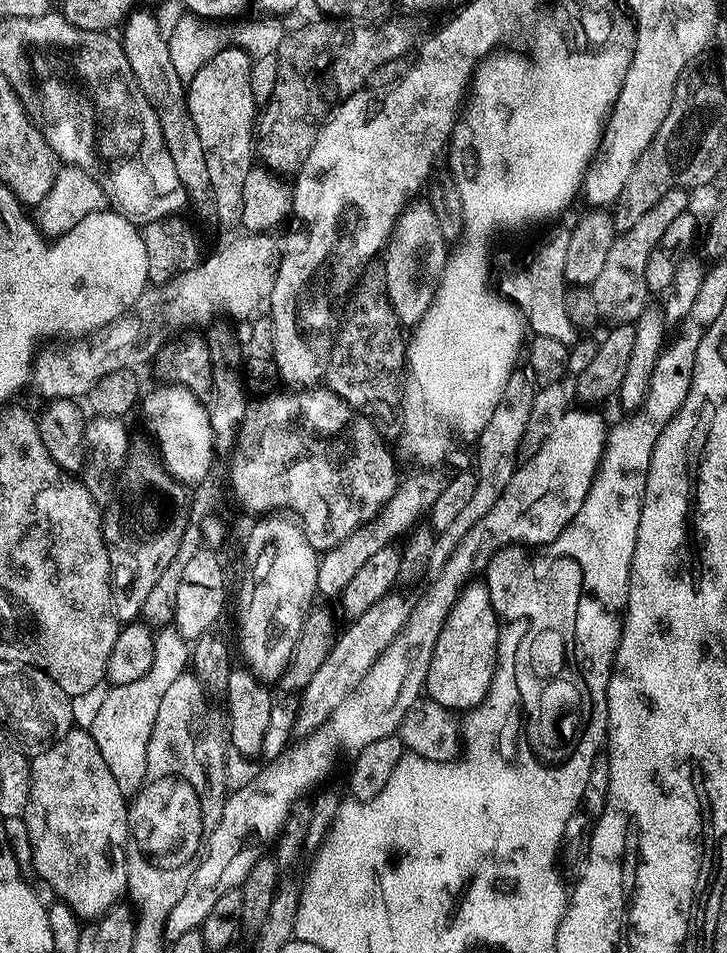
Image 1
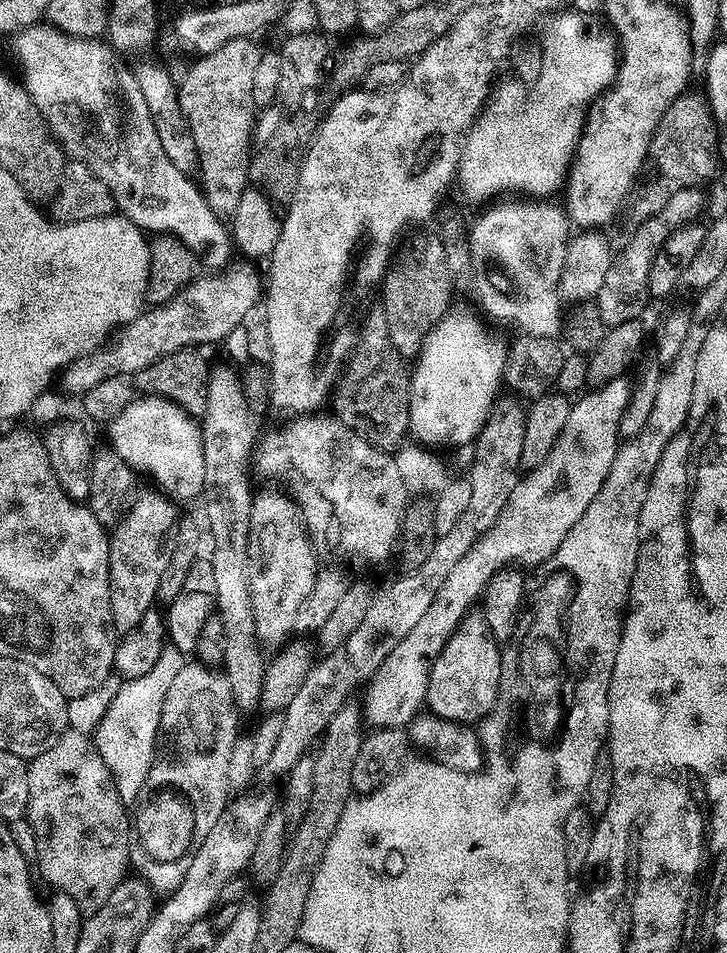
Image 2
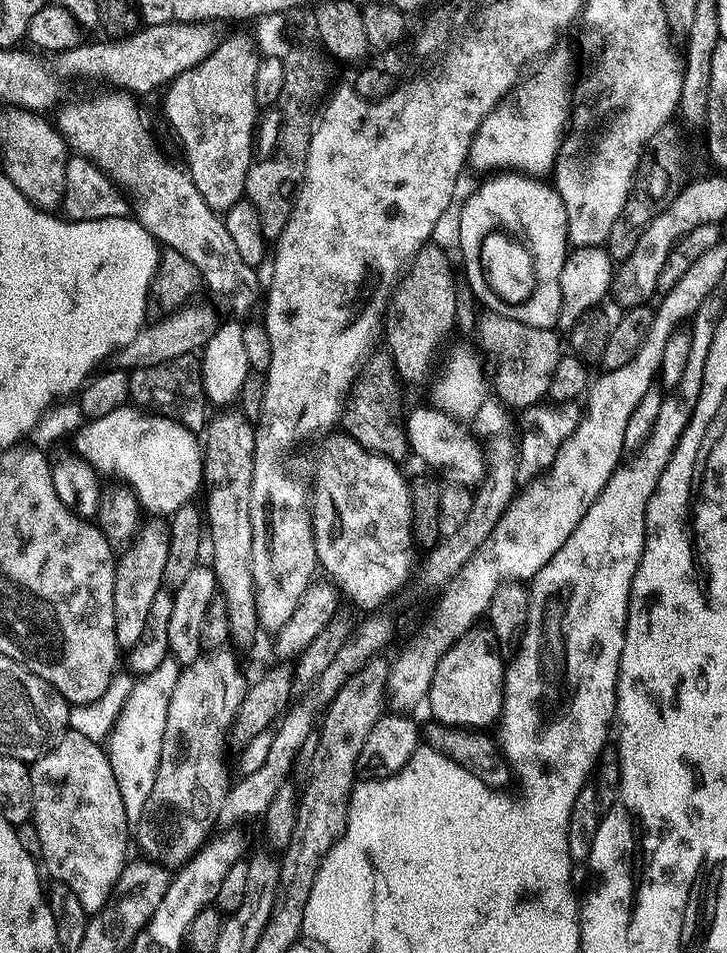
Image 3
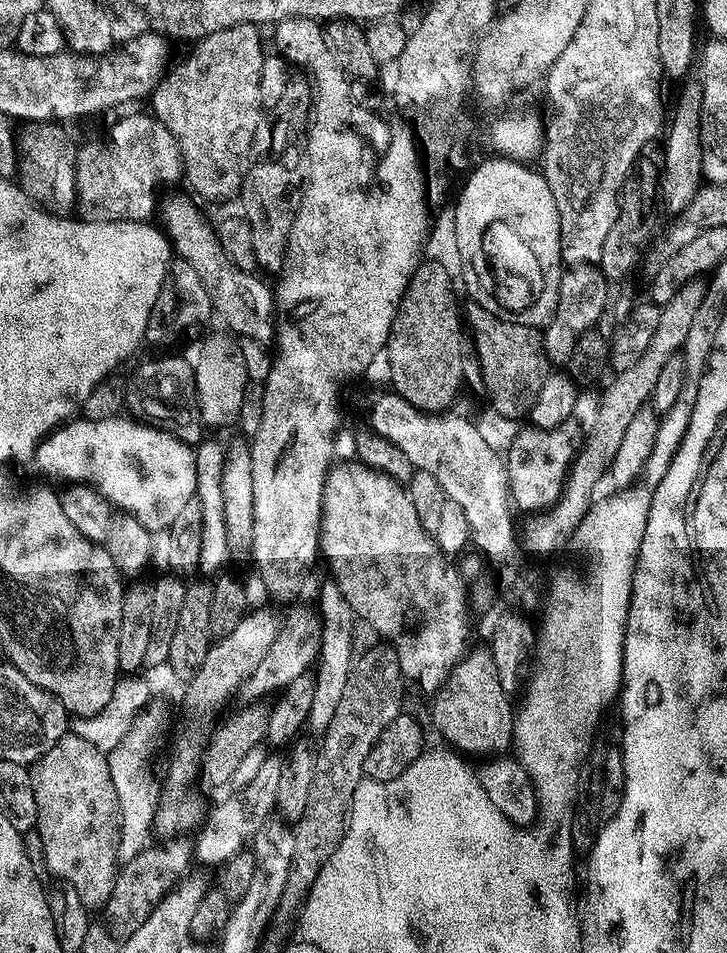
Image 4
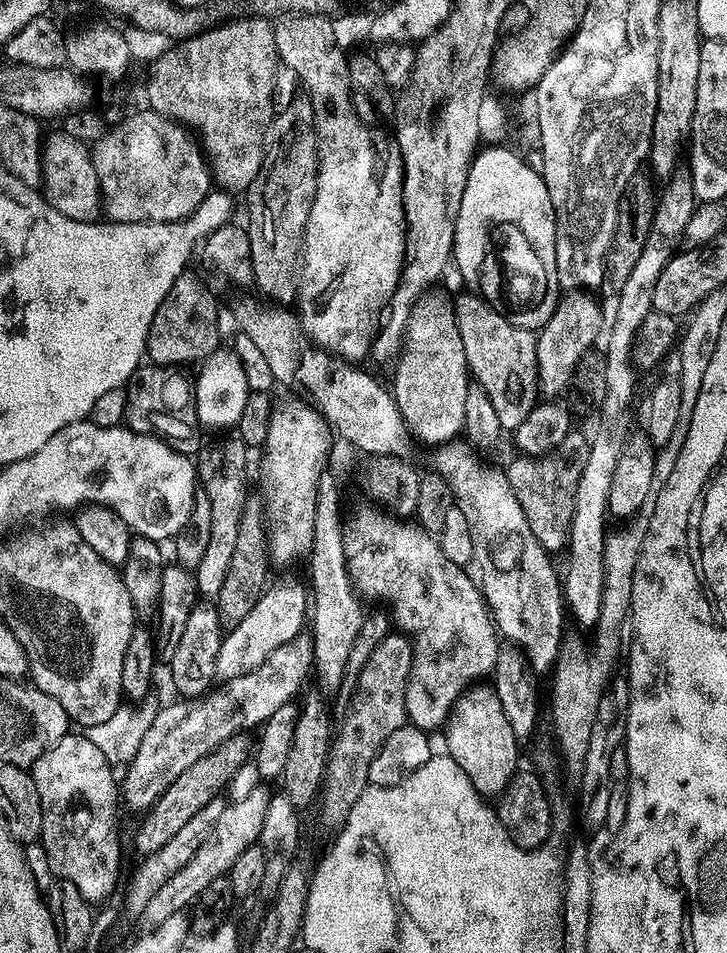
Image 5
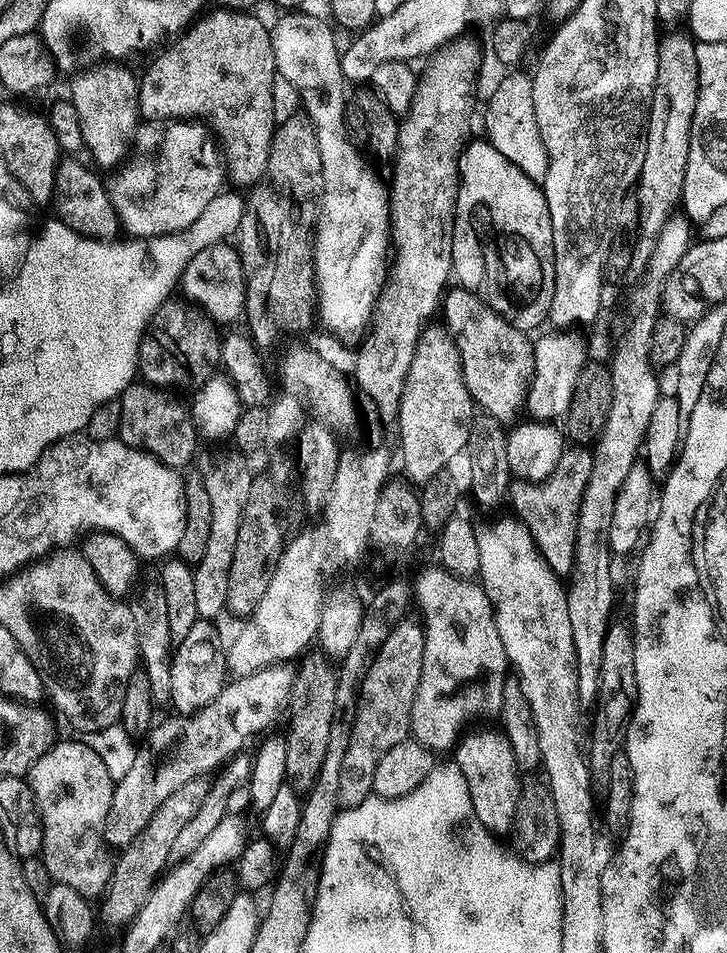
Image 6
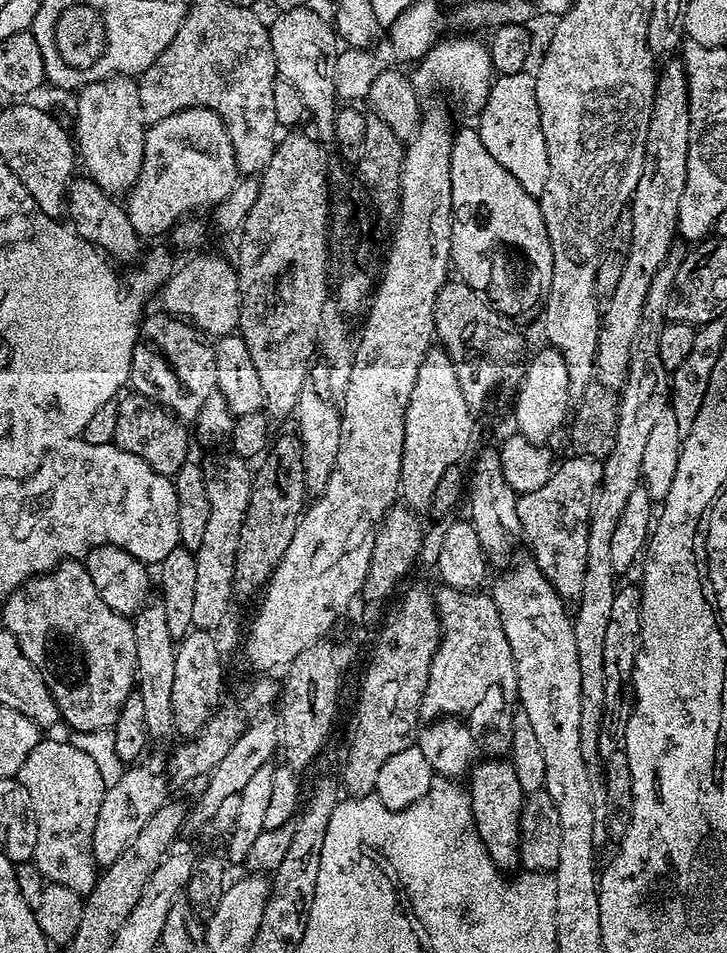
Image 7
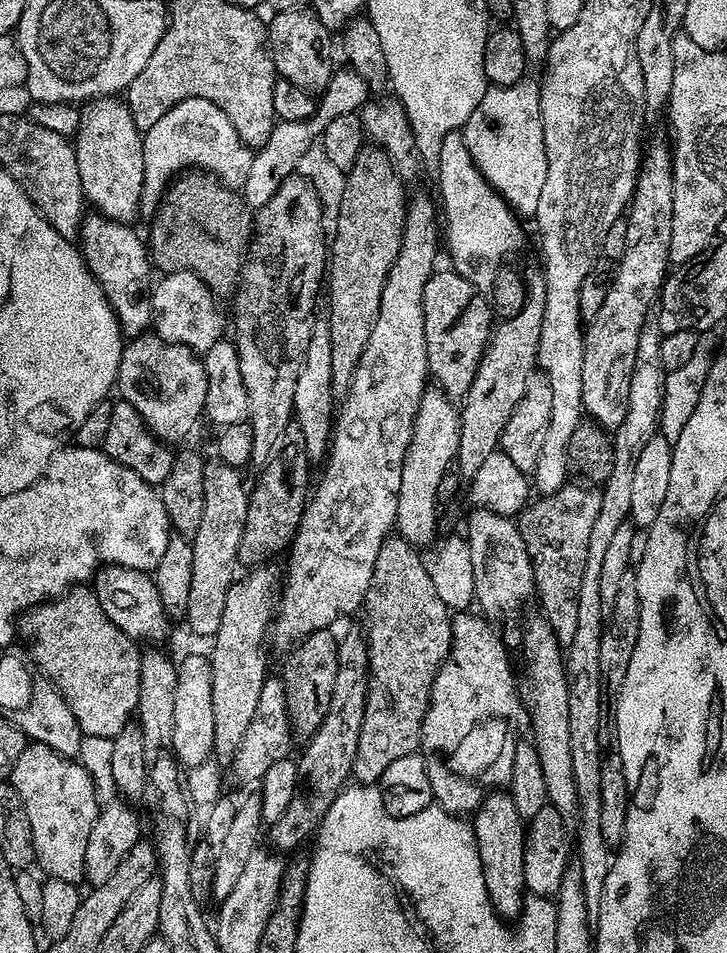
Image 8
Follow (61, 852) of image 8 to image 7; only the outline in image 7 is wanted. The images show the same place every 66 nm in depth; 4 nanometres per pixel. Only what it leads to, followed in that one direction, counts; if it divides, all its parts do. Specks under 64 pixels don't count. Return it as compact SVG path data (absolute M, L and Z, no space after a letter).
M41 739L23 762L18 775L26 794L30 794L32 813L36 815L38 842L34 863L45 881L87 897L96 886L98 865L94 858L94 826L104 801L106 785L98 765L89 753L76 748L75 743Z

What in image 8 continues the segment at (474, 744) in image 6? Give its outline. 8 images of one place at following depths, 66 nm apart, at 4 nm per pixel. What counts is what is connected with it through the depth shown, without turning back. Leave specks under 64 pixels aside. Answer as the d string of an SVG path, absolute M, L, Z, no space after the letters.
M493 790L485 796L480 807L471 817L472 831L476 833L478 858L486 878L488 897L496 915L505 922L512 922L524 911L526 889L524 886L524 838L526 820L519 816L514 798L504 790Z

